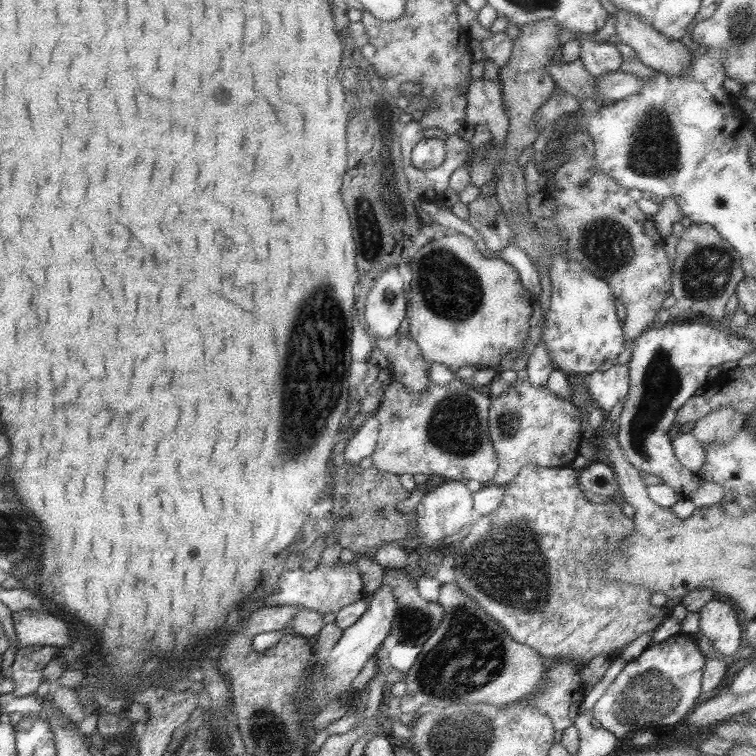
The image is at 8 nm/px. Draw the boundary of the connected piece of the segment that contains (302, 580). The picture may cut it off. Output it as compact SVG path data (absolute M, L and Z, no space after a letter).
M329 562L329 566L318 564L311 572L285 569L277 580L279 587L273 600L284 606L295 606L308 609L323 616L337 613L341 608L357 602L363 595L361 576L354 564Z

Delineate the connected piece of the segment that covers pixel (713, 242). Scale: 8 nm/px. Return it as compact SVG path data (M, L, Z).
M691 224L683 230L675 244L675 256L670 267L670 292L675 298L675 303L668 308L671 320L681 313L693 313L720 322L725 303L744 277L738 254L708 225Z

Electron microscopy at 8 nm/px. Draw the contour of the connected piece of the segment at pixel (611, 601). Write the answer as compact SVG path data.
M533 463L523 465L517 474L507 483L504 484L499 506L489 514L474 518L471 522L471 529L460 542L459 546L451 552L451 558L455 561L453 564L453 572L455 575L455 585L463 591L473 603L489 616L491 620L503 626L503 630L507 636L518 642L532 648L545 661L573 662L584 664L595 656L605 655L608 658L619 656L616 653L619 648L624 648L630 642L633 642L637 636L641 634L652 633L667 618L665 610L662 607L651 606L649 603L649 590L647 588L639 588L635 584L627 584L627 582L605 582L601 576L601 569L607 561L607 553L619 543L625 541L632 534L633 521L625 517L621 512L621 506L615 503L591 503L583 496L582 490L577 486L577 471L571 466L543 468Z

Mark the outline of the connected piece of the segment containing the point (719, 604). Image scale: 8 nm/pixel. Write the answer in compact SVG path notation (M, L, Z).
M717 598L706 602L699 610L698 632L703 634L712 647L723 656L735 656L739 648L741 630L736 612L729 603Z

